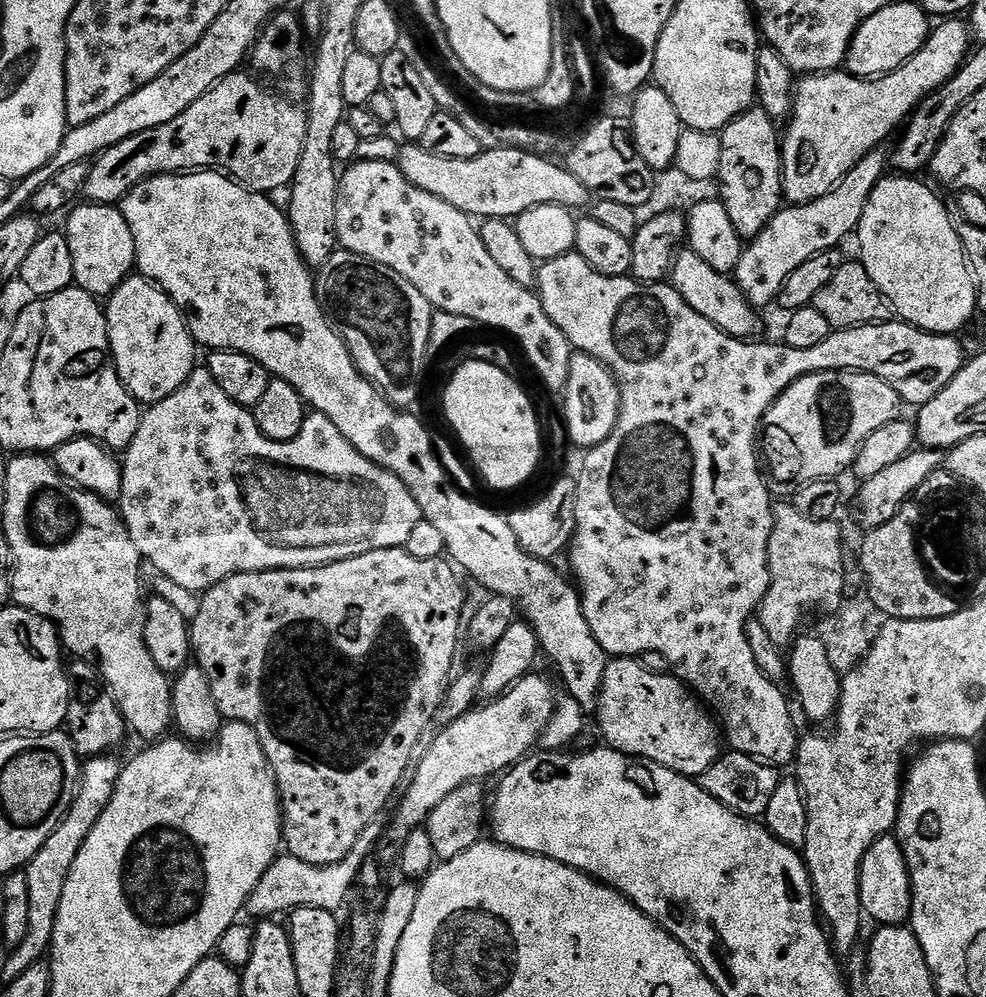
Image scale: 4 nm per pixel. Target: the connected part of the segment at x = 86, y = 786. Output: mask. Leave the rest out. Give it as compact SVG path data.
M112 754L94 756L85 763L88 764L85 768L83 765L82 775L78 780L78 791L70 810L54 830L54 834L50 834L50 838L46 838L46 842L42 842L42 850L38 850L38 854L34 854L34 858L28 863L26 882L30 889L30 930L26 930L26 938L22 938L19 946L7 953L9 956L8 961L4 964L3 977L5 981L18 978L18 974L23 974L30 966L41 963L49 955L54 938L54 922L58 918L58 906L62 906L62 890L66 890L66 878L70 878L70 866L74 866L74 858L78 858L78 850L82 850L86 838L90 838L90 830L94 830L94 826L98 826L98 818L102 818L106 806L110 806L110 798L114 798L114 790L122 767L121 761L116 761L116 758Z

